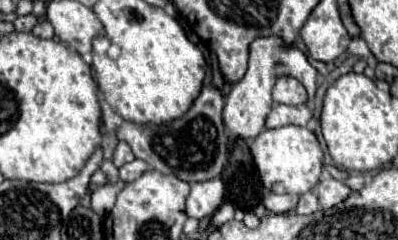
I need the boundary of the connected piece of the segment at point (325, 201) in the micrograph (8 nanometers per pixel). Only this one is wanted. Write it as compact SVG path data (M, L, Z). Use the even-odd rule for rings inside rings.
M325 178L317 184L317 198L319 198L321 208L331 208L331 206L343 202L349 194L351 194L349 186L335 178Z

